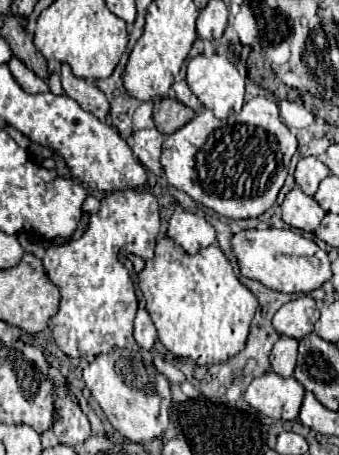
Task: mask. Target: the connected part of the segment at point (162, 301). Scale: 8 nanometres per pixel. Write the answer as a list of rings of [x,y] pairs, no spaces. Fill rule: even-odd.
[[[162,238],[156,244],[152,264],[144,266],[144,270],[138,274],[138,284],[146,298],[146,310],[152,316],[152,322],[158,330],[158,340],[172,354],[182,358],[192,358],[196,364],[210,366],[216,362],[226,362],[244,348],[250,322],[256,312],[256,296],[244,284],[240,284],[220,246],[214,244],[190,256],[170,238]]]

